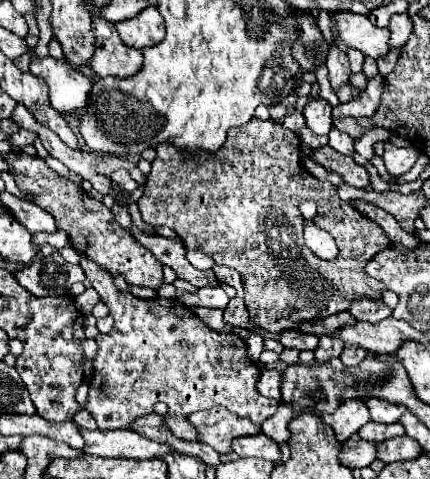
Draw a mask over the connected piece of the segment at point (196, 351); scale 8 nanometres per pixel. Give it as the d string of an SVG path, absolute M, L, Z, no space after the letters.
M85 256L81 258L79 264L85 270L85 276L89 278L91 286L101 296L101 302L109 306L109 312L115 318L115 326L111 334L107 336L99 334L95 338L99 352L97 352L97 358L93 360L95 372L91 378L89 400L85 406L85 410L95 418L101 430L127 428L135 418L143 414L151 414L155 402L165 402L169 406L169 412L165 414L167 426L171 428L175 436L185 438L185 440L197 440L195 428L187 422L187 416L191 412L199 412L199 410L213 408L213 406L223 406L229 412L237 414L239 418L249 418L255 426L261 426L267 418L271 418L277 412L279 402L269 400L255 390L255 384L261 372L257 364L247 358L245 342L239 336L219 334L211 330L199 316L195 316L191 308L187 308L179 300L173 300L173 298L167 300L159 296L151 300L141 300L141 298L135 298L131 292L119 292L113 286L113 276L101 270L101 266L97 266L95 262L89 262Z

